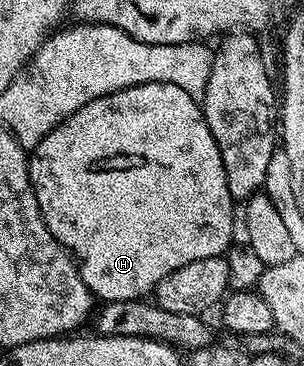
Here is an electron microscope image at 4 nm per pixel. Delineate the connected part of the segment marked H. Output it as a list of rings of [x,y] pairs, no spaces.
[[[151,82],[95,98],[87,102],[87,106],[75,110],[75,114],[68,116],[59,126],[55,126],[55,130],[44,136],[39,146],[32,148],[28,157],[31,186],[35,190],[43,222],[53,237],[76,257],[79,274],[98,301],[140,300],[148,297],[158,282],[167,278],[167,274],[179,270],[179,266],[187,266],[187,262],[199,262],[199,258],[215,258],[228,253],[229,243],[233,240],[235,201],[231,190],[227,188],[227,170],[223,170],[219,146],[211,134],[211,126],[207,126],[207,118],[201,112],[200,103],[191,98],[187,90],[179,90],[179,86],[167,82]]]

